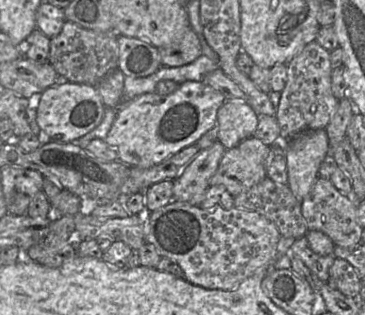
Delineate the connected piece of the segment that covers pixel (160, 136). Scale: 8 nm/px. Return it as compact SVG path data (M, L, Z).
M119 69L110 73L96 90L106 108L115 108L114 122L105 138L117 153L118 161L132 167L157 165L198 139L217 123L217 111L226 101L223 94L198 81L186 81L169 95L145 93L122 102L125 75Z

